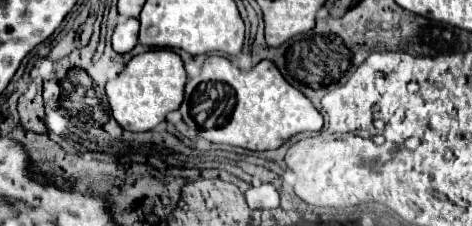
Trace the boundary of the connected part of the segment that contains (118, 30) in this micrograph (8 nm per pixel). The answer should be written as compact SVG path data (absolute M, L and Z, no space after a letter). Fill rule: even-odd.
M130 18L130 20L120 20L118 26L114 28L114 34L112 34L112 46L118 54L124 54L124 52L130 52L136 42L138 42L138 20L136 18Z

